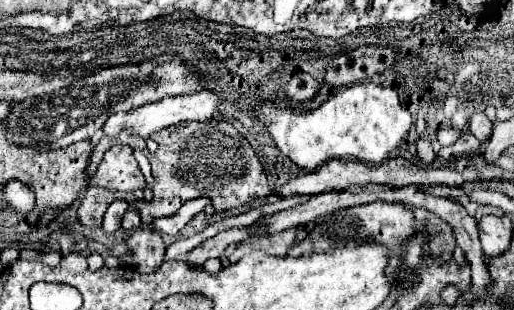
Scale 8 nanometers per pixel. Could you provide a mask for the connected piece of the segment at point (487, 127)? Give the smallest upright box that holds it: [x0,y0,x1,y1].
[469,112,493,142]

